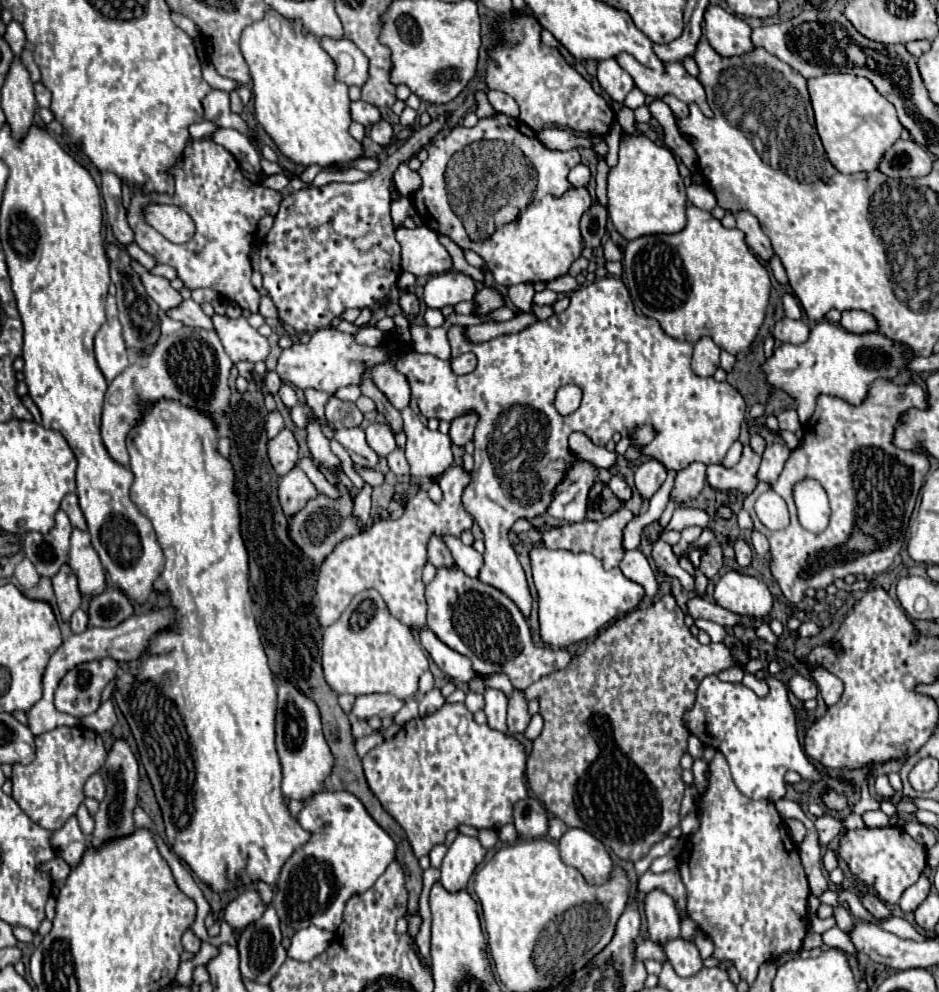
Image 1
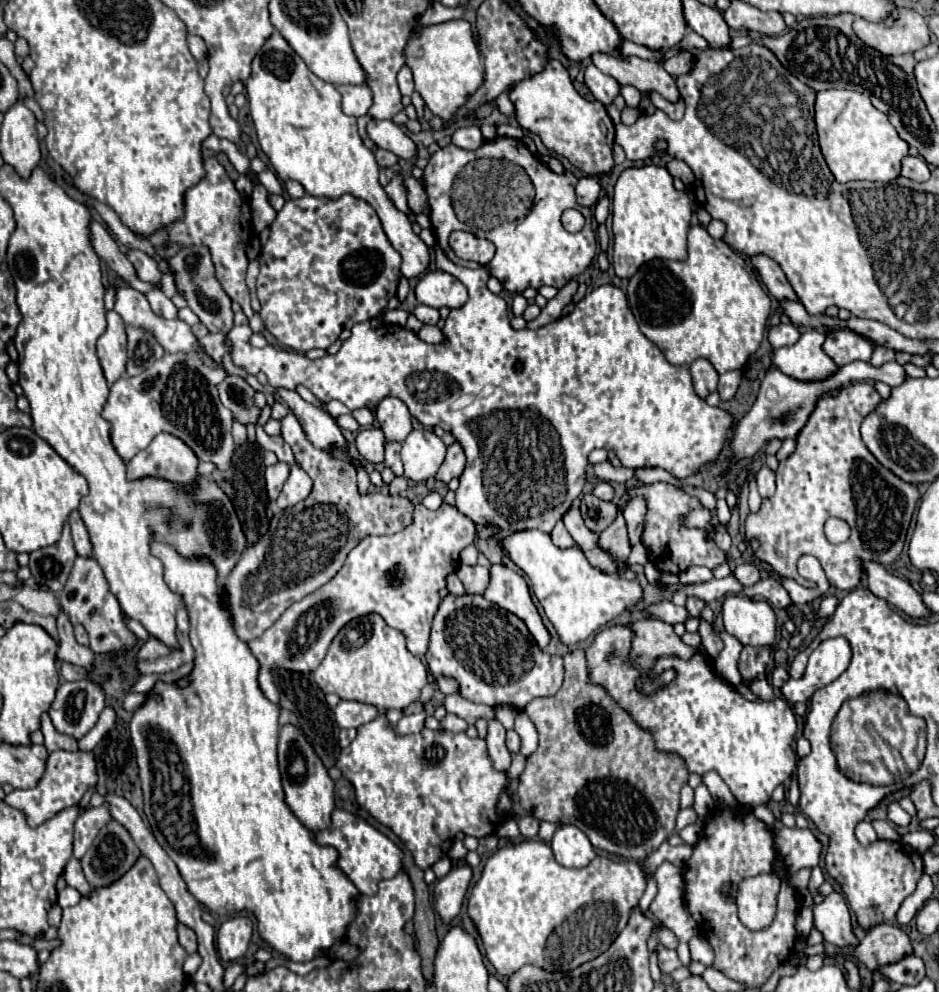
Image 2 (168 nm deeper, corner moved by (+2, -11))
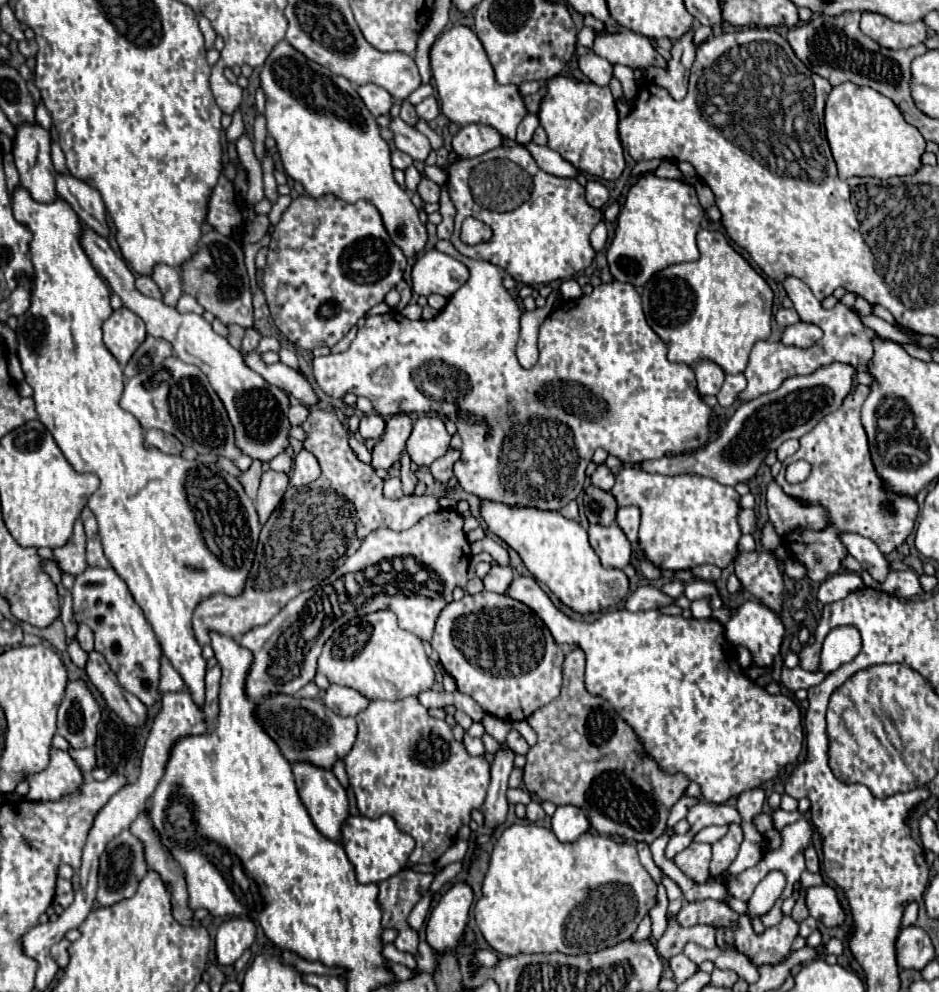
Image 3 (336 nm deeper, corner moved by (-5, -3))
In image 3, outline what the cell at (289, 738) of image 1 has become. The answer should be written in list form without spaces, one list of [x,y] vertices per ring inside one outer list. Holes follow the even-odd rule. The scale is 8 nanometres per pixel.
[[[293,763],[293,775],[295,775],[297,789],[299,789],[299,797],[305,805],[305,809],[309,811],[315,827],[331,841],[341,843],[341,837],[343,837],[341,825],[349,817],[349,801],[347,801],[345,789],[337,781],[337,777],[327,769],[311,767],[311,763]]]

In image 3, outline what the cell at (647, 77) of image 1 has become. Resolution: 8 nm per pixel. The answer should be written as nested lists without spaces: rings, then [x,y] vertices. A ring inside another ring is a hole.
[[[583,15],[583,25],[591,27],[593,33],[599,33],[593,43],[593,51],[607,59],[609,63],[621,63],[631,69],[641,67],[647,69],[649,65],[657,67],[667,67],[665,59],[655,51],[651,41],[631,29],[619,27],[617,33],[607,31],[607,23],[595,19],[593,15]]]

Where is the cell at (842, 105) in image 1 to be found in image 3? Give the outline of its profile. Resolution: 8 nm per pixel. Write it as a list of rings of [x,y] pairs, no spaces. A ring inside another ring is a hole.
[[[851,81],[833,87],[825,103],[825,131],[841,179],[889,179],[895,175],[913,175],[923,167],[923,135],[903,119],[901,111],[889,97],[871,87],[859,87]]]

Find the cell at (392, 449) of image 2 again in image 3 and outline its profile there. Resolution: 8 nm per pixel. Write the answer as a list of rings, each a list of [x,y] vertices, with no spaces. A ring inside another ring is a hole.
[[[403,453],[403,457],[401,457],[401,483],[403,483],[403,493],[405,495],[413,495],[415,485],[417,485],[417,477],[415,477],[415,473],[411,473],[409,463],[411,463],[409,455]]]

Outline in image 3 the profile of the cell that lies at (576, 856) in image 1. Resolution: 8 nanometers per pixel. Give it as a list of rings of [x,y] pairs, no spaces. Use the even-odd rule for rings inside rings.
[[[559,805],[551,819],[553,819],[553,833],[563,843],[571,843],[581,833],[589,831],[589,821],[585,817],[585,811],[575,805]]]

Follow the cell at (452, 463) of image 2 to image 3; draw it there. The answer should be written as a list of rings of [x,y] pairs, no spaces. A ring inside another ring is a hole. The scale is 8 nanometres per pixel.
[[[449,449],[443,457],[439,457],[437,461],[433,461],[433,465],[431,465],[431,475],[433,475],[433,479],[435,479],[435,481],[441,481],[441,483],[447,483],[447,481],[453,477],[451,467],[453,467],[455,459],[459,459],[459,455],[461,455],[459,451]]]

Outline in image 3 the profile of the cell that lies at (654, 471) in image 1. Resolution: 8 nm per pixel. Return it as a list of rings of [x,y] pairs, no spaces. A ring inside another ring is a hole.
[[[623,507],[617,509],[617,525],[621,527],[621,531],[627,535],[627,539],[635,545],[637,539],[637,531],[639,531],[639,509],[637,507]]]

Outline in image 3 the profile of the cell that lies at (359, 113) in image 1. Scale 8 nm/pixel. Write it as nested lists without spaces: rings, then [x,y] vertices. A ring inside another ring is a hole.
[[[399,117],[391,119],[391,131],[395,135],[395,147],[413,157],[415,161],[425,161],[431,145],[423,133],[419,133],[415,127],[403,123]]]

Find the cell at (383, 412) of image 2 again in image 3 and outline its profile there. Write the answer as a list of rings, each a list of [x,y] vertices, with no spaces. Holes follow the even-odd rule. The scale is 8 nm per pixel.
[[[403,413],[393,415],[387,421],[385,433],[371,449],[371,465],[375,469],[379,469],[379,467],[391,469],[391,465],[401,459],[401,453],[411,435],[411,429],[413,429],[413,421],[407,415],[403,415]]]

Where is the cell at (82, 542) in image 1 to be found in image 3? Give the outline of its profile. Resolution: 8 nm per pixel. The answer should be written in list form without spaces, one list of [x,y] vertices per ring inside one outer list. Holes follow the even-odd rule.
[[[89,567],[83,575],[77,575],[73,593],[73,613],[77,623],[85,623],[93,629],[95,651],[101,653],[109,669],[117,675],[123,689],[133,693],[141,703],[153,707],[159,699],[159,665],[161,665],[161,645],[147,623],[141,607],[131,597],[127,585],[119,575],[109,569]]]

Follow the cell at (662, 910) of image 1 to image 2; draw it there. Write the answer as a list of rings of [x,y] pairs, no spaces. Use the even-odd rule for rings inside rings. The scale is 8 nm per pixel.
[[[662,943],[656,945],[656,953],[658,953],[658,965],[660,965],[660,969],[662,969],[664,975],[670,973],[670,971],[674,971],[674,969],[678,969],[682,965],[680,959],[678,959],[678,955],[676,955],[676,951],[664,947]]]

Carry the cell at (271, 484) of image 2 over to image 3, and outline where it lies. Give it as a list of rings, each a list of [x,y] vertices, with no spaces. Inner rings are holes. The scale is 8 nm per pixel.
[[[267,471],[261,477],[261,487],[259,487],[259,497],[257,497],[257,513],[259,513],[259,523],[265,525],[273,509],[279,505],[283,499],[283,493],[289,485],[289,477],[285,473],[277,471]]]

